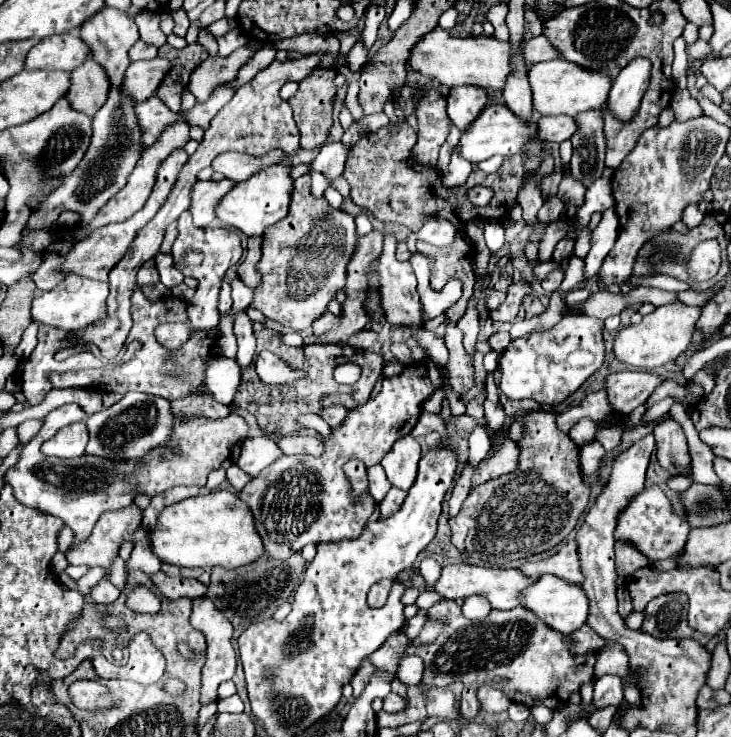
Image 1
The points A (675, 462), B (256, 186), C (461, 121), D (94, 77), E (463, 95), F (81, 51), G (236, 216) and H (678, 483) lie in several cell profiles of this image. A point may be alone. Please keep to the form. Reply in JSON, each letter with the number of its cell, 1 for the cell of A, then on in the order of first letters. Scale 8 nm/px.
{"A":1,"B":2,"C":3,"D":4,"E":3,"F":5,"G":2,"H":6}

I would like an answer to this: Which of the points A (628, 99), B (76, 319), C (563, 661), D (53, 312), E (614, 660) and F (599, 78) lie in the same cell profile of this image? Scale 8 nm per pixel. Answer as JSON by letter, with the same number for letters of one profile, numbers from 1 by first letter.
{"A":1,"B":2,"C":3,"D":2,"E":4,"F":5}

